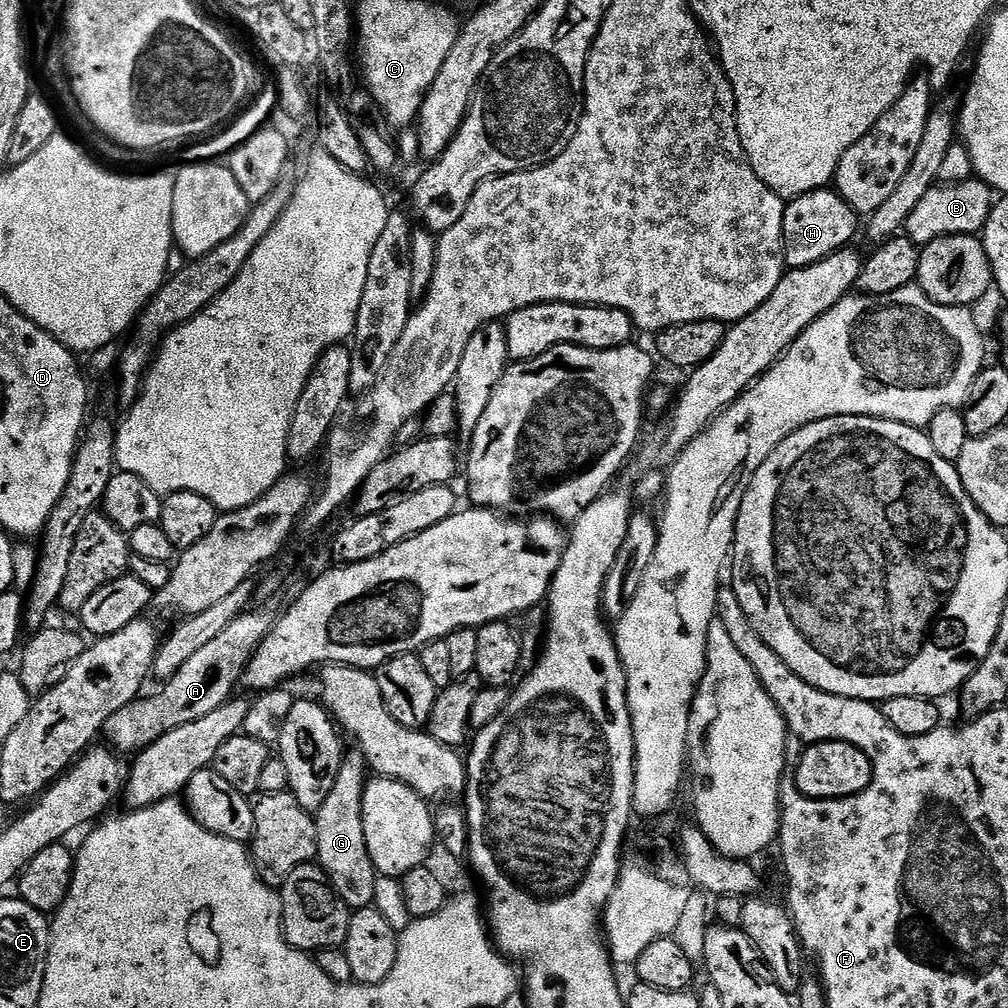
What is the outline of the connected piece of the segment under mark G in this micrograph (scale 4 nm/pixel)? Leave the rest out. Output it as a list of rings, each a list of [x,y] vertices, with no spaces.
[[[352,750],[340,763],[338,778],[334,778],[334,790],[326,794],[326,802],[314,814],[316,821],[316,860],[324,869],[329,884],[340,896],[349,909],[373,907],[375,882],[378,877],[370,850],[366,850],[366,830],[362,826],[362,798],[364,786],[369,779],[370,769],[364,755],[359,750]]]

